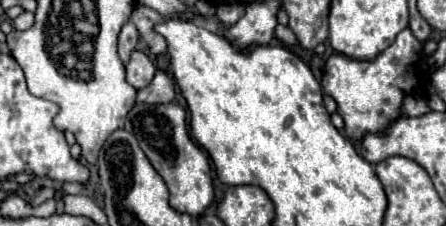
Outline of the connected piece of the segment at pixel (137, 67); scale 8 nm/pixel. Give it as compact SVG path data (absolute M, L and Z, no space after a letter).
M136 50L130 58L130 64L126 66L126 80L134 88L146 88L154 78L154 72L156 72L156 66L150 62L150 58L144 52Z

